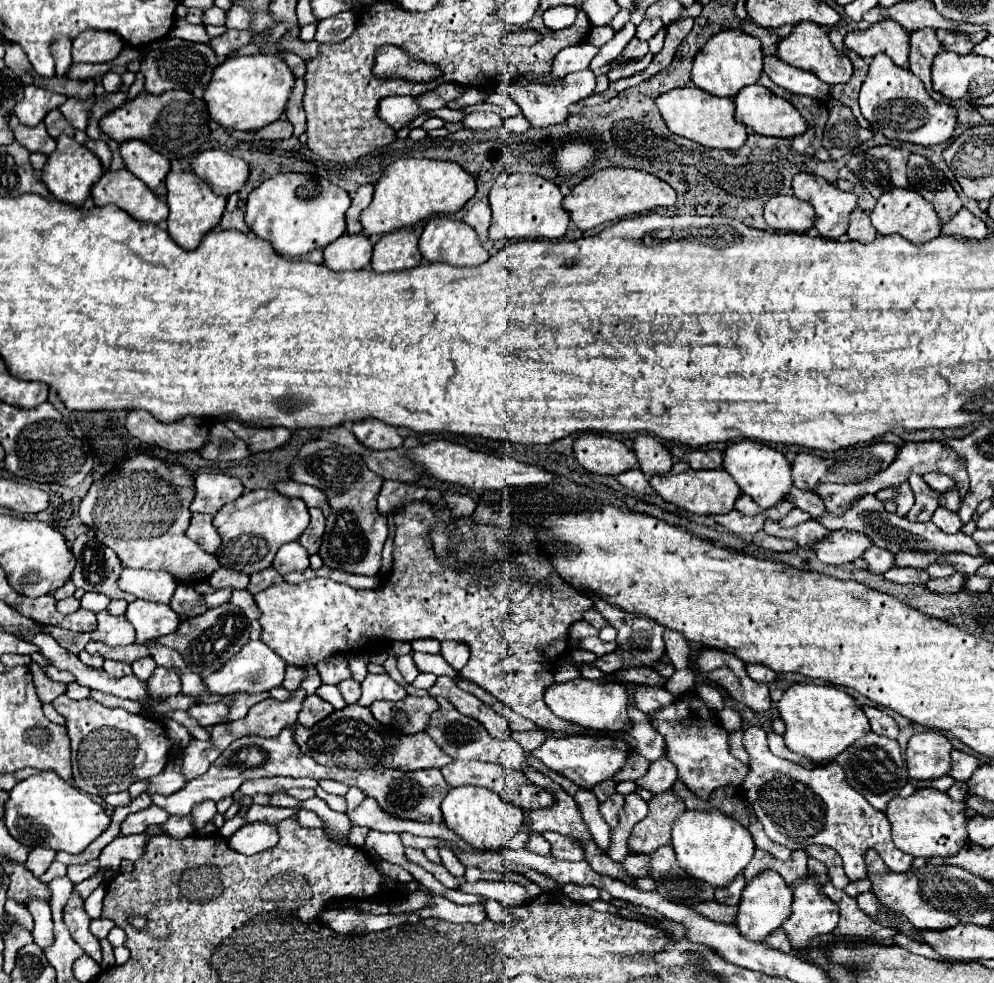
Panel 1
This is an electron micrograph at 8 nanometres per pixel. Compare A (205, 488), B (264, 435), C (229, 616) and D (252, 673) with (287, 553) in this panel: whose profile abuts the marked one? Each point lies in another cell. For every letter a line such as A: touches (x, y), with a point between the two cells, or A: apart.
A: apart
B: apart
C: apart
D: apart

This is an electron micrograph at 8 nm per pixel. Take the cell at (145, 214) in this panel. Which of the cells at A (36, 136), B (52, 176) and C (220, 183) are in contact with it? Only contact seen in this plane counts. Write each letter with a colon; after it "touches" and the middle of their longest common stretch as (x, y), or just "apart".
A: apart
B: touches (95, 181)
C: apart

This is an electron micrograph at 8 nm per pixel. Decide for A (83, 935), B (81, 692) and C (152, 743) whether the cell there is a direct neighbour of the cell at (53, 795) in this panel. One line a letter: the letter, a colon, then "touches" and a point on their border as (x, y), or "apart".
A: apart
B: apart
C: touches (82, 790)

